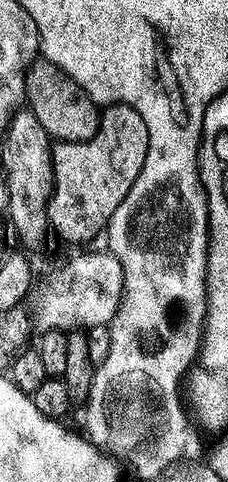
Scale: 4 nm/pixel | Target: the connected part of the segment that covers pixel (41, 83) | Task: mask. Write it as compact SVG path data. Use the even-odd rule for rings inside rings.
M43 56L24 71L24 102L38 116L38 124L42 124L49 139L56 142L89 142L100 127L102 114L97 103Z

